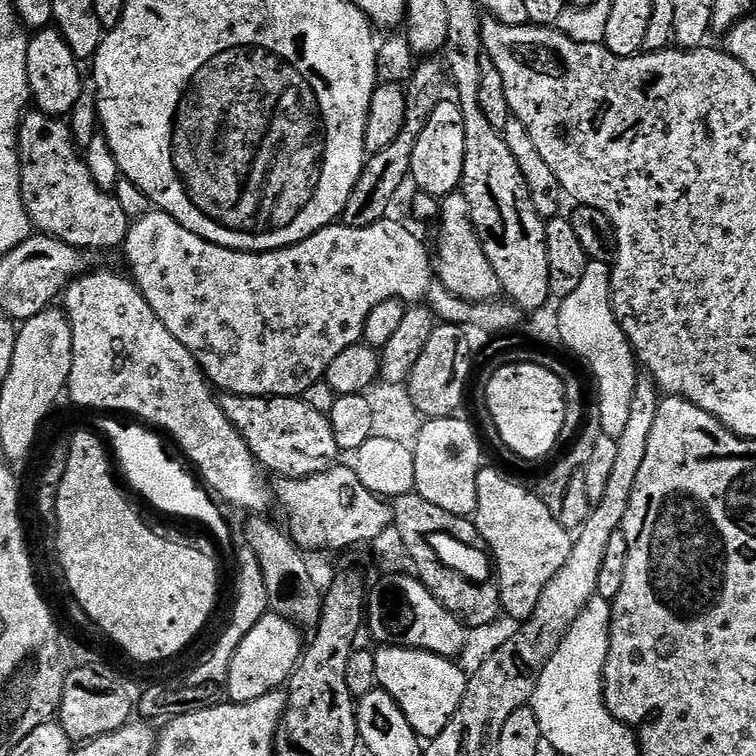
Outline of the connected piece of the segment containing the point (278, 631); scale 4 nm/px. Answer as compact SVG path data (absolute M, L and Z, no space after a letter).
M277 614L264 616L262 620L254 626L254 630L250 630L250 634L246 634L246 638L242 640L237 648L237 652L233 656L233 662L231 662L229 668L227 699L237 704L248 704L252 700L262 698L268 692L283 689L288 681L291 680L292 673L296 671L297 664L300 663L302 655L300 632L301 629L284 616Z

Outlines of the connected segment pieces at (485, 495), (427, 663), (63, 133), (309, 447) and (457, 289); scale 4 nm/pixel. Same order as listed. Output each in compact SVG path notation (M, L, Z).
M481 467L474 521L494 561L502 609L521 622L532 617L544 587L568 565L572 557L573 533L571 536L556 521L556 516L557 513L545 506L531 487L515 484L496 468Z
M380 646L376 653L376 683L388 692L406 714L417 736L435 740L454 718L468 689L469 673L455 659L417 648Z
M32 110L20 126L20 186L24 205L37 233L52 236L81 250L119 249L128 236L130 221L115 195L103 192L94 182L88 161L77 144L67 119Z
M225 395L222 400L226 418L240 431L240 436L256 455L256 463L268 468L280 478L303 478L326 472L337 467L336 460L342 456L338 442L334 438L331 419L327 415L314 410L302 398L295 396L233 396Z
M463 191L451 192L443 197L438 213L440 224L440 256L438 252L438 275L441 281L458 298L474 304L487 304L501 295L500 279L491 265L484 249L485 241L472 220L471 204Z

